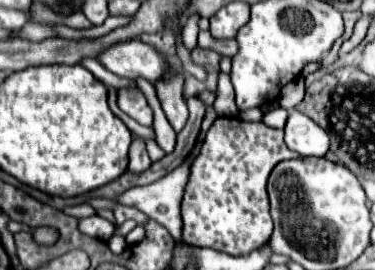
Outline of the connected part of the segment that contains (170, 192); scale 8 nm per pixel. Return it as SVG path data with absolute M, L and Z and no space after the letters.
M189 161L179 165L173 173L151 185L133 187L121 193L115 203L137 207L147 217L165 225L177 243L183 243L183 219L181 219L181 197L189 179Z

